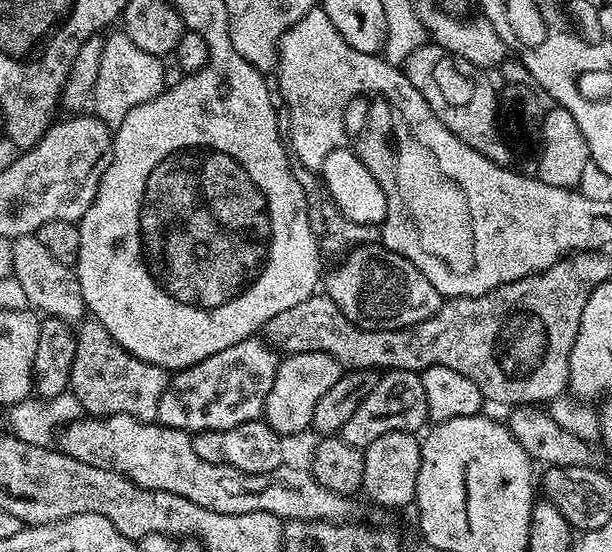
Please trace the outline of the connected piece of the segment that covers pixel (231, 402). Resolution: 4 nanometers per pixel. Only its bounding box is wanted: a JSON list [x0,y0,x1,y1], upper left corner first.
[157,338,279,434]

